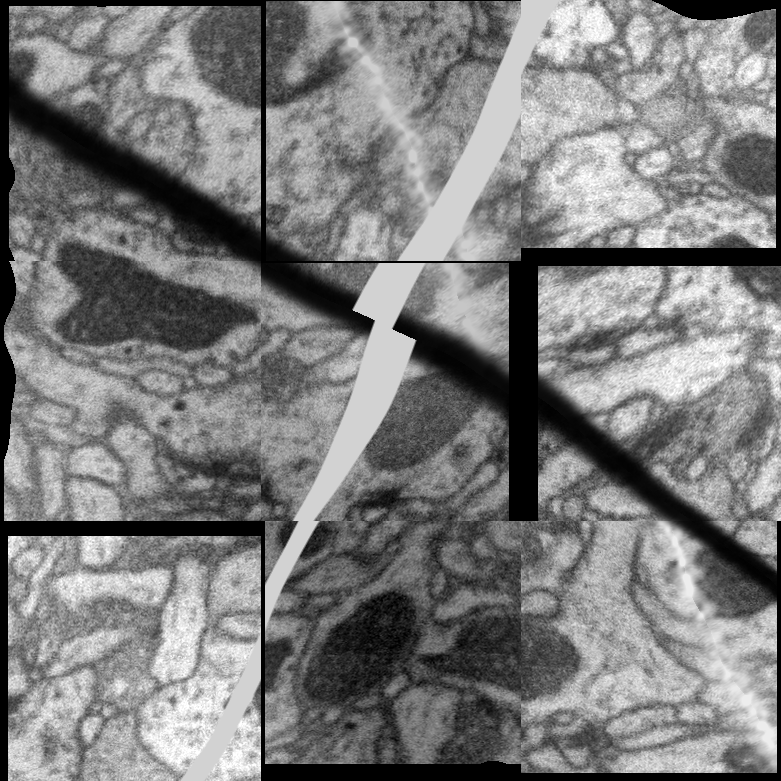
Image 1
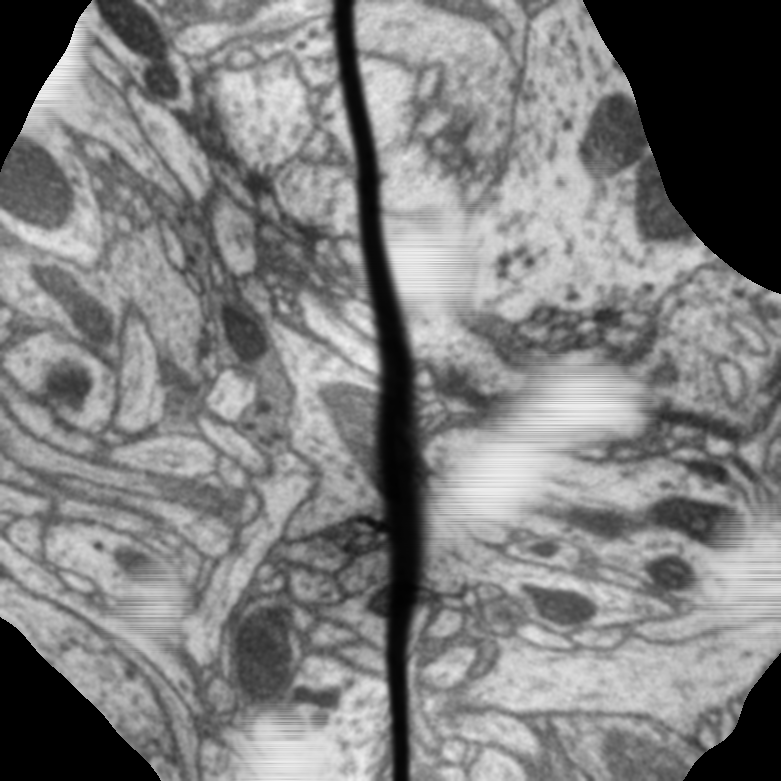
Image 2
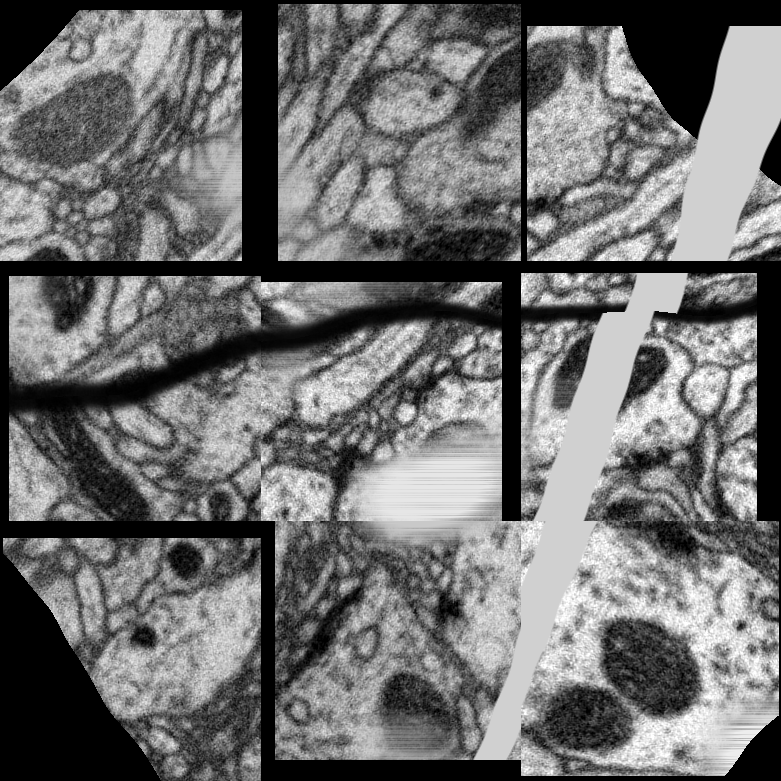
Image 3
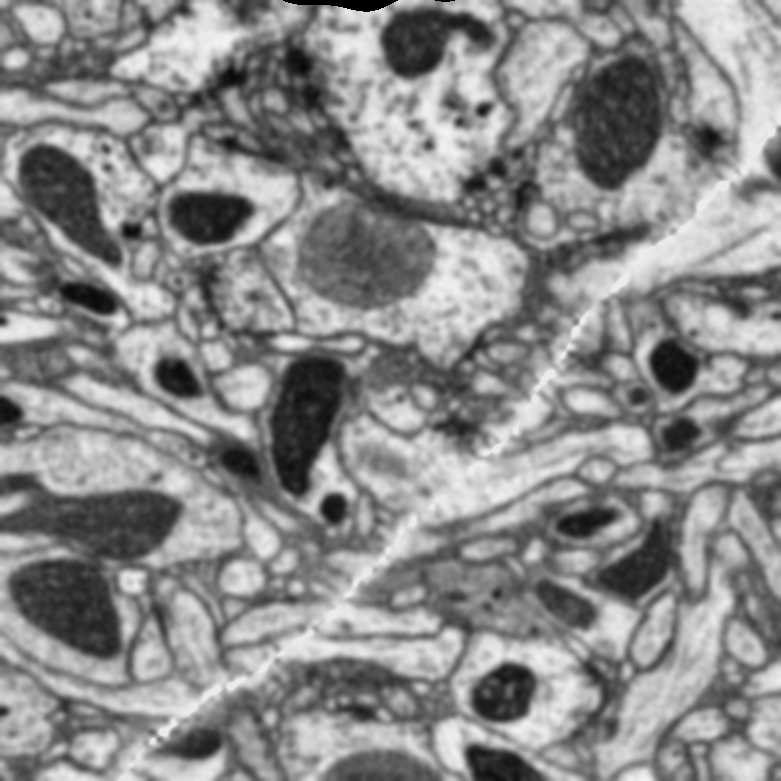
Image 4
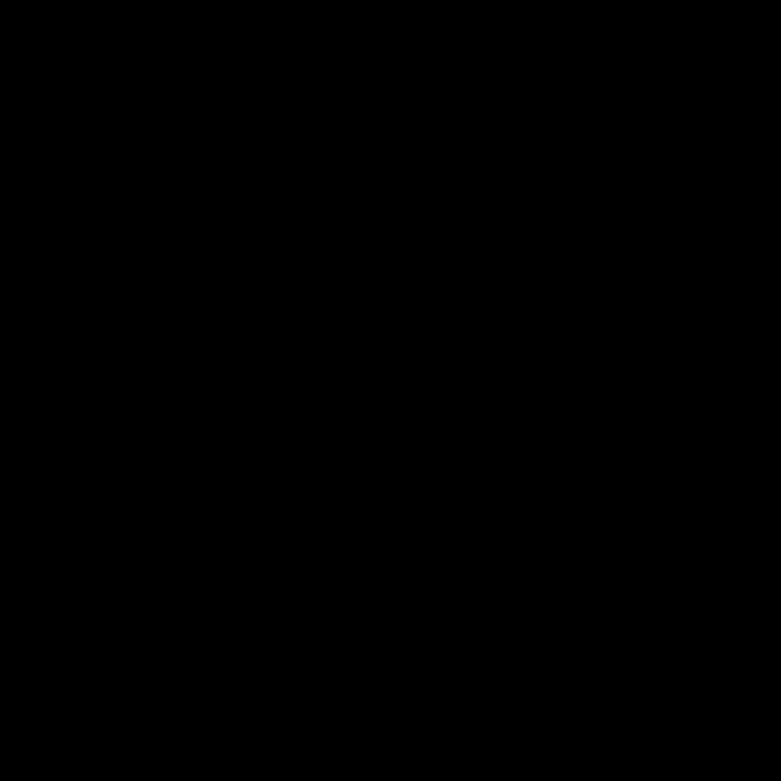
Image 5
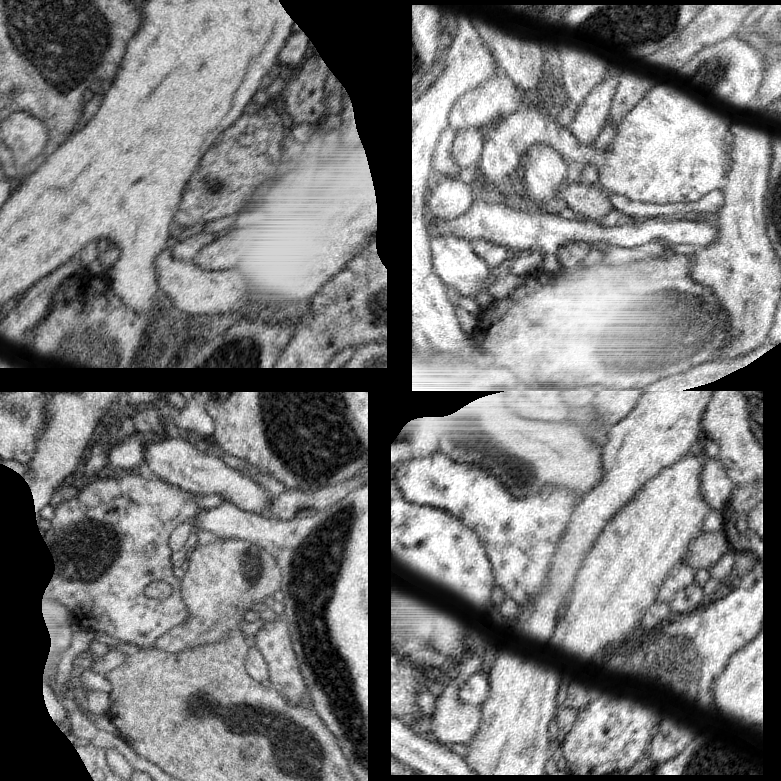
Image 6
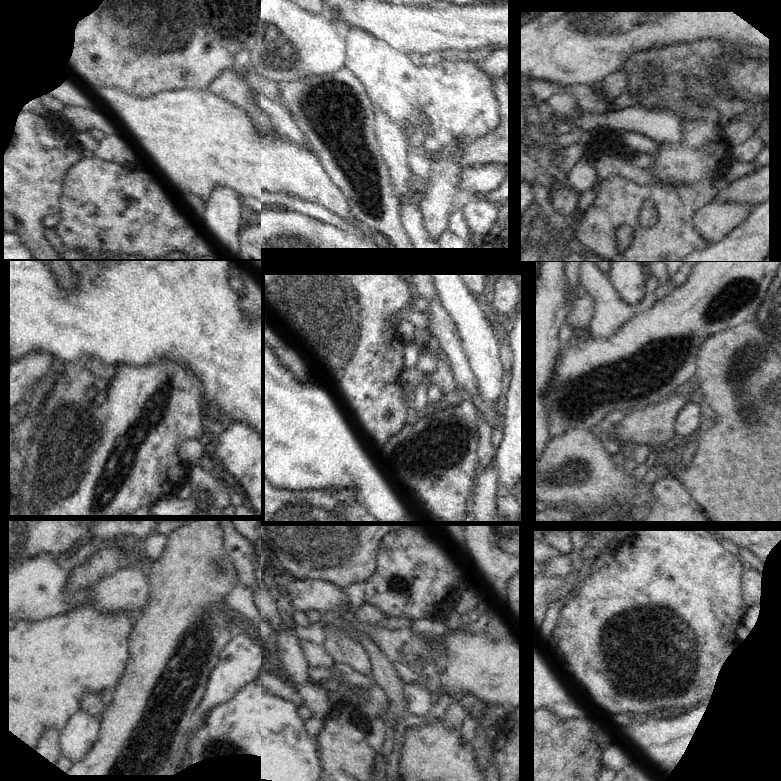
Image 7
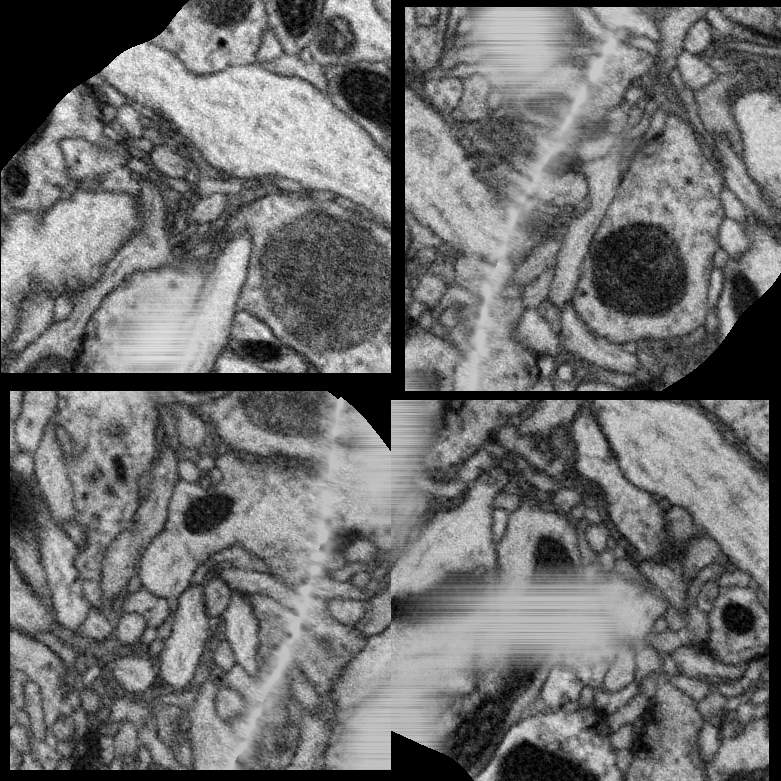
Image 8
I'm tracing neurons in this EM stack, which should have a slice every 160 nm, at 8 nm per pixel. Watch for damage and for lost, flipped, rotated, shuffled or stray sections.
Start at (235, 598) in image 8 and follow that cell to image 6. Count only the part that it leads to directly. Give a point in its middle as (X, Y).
(456, 263)

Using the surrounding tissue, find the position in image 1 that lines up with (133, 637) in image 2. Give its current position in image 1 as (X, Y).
(508, 723)

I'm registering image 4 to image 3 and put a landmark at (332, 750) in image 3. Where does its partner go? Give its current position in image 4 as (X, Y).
(685, 165)

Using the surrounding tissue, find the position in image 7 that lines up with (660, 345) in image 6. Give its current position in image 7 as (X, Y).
(672, 65)

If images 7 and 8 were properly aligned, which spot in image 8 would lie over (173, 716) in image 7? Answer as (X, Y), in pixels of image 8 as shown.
(499, 716)

